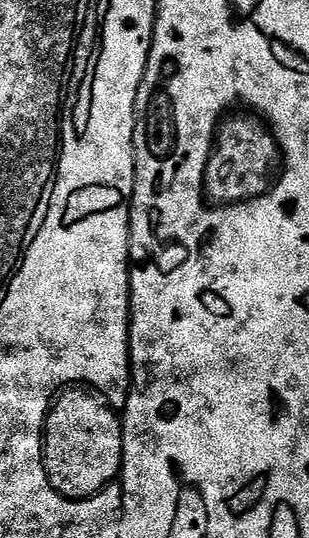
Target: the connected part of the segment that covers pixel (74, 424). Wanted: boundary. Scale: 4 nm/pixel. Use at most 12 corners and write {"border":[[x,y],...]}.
{"border":[[87,390],[60,391],[43,426],[51,489],[90,500],[90,460],[120,413]]}

